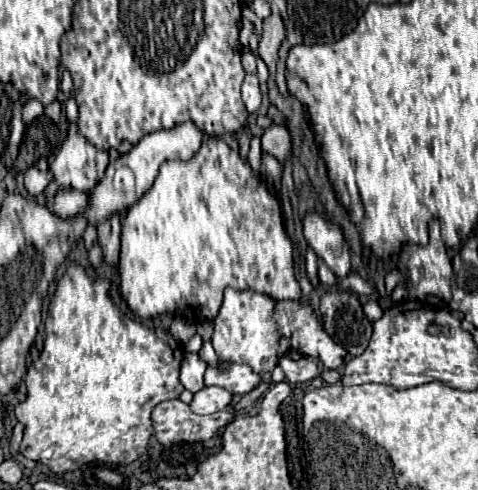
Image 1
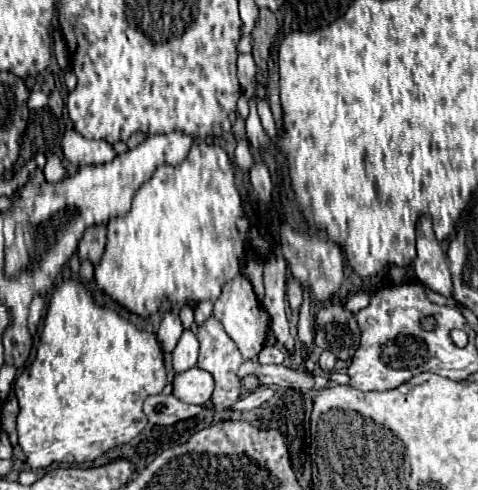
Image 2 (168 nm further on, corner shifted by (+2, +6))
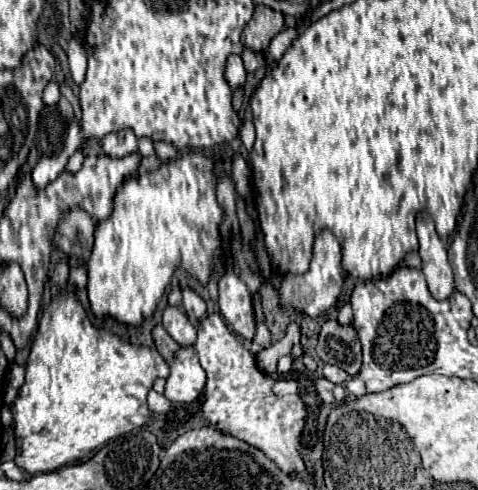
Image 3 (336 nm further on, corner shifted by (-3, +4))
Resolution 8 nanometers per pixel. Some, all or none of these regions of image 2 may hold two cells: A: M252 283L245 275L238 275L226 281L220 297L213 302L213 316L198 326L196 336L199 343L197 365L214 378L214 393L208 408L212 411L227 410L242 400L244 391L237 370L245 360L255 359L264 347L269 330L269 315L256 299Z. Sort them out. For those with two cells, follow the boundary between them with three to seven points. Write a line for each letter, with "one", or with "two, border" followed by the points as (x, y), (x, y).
A: two, border (213, 314), (228, 337), (245, 359)

